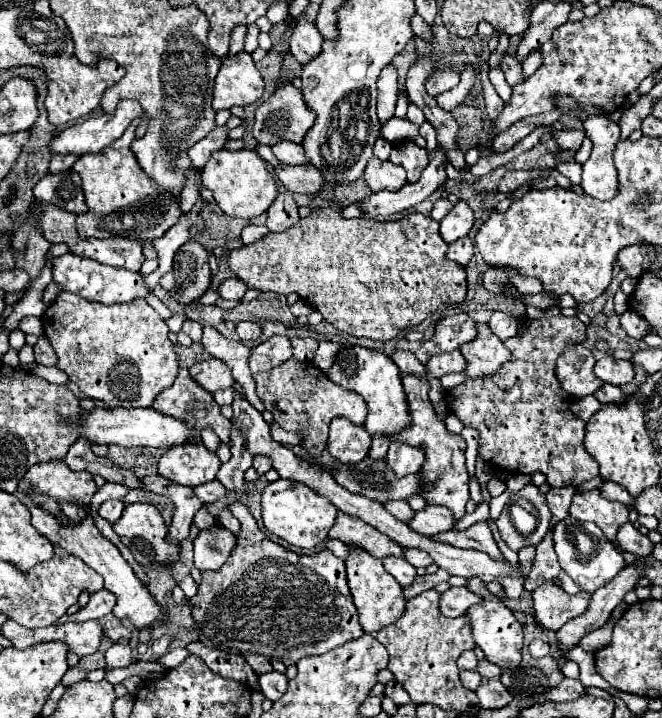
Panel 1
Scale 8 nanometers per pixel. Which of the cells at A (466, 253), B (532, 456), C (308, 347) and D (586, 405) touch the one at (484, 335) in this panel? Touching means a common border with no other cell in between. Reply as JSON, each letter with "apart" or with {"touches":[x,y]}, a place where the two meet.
{"A":"apart","B":{"touches":[498,368]},"C":"apart","D":"apart"}

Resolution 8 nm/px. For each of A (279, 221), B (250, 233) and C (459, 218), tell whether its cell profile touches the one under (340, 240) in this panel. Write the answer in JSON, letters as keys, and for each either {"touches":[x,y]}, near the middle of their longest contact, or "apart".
{"A":{"touches":[286,228]},"B":{"touches":[256,240]},"C":{"touches":[440,234]}}

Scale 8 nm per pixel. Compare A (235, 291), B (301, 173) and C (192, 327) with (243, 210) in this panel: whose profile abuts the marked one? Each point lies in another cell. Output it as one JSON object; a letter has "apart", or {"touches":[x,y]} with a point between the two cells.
{"A":"apart","B":{"touches":[275,176]},"C":"apart"}

